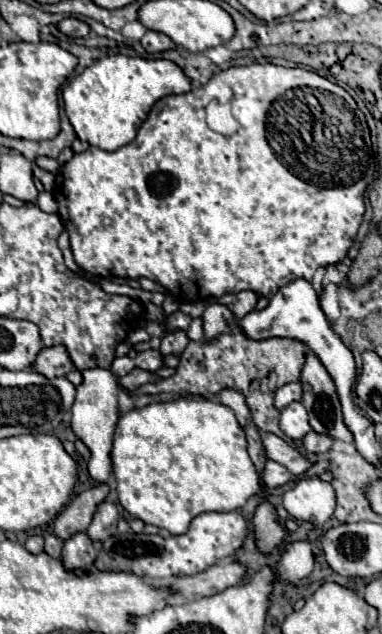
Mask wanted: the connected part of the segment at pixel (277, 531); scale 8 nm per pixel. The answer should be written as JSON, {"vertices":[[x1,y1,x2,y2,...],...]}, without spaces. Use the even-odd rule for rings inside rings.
{"vertices":[[261,502,253,514,253,524,257,532,257,546,263,554,269,554,277,544,283,544,283,526,277,518,275,508,269,502]]}

